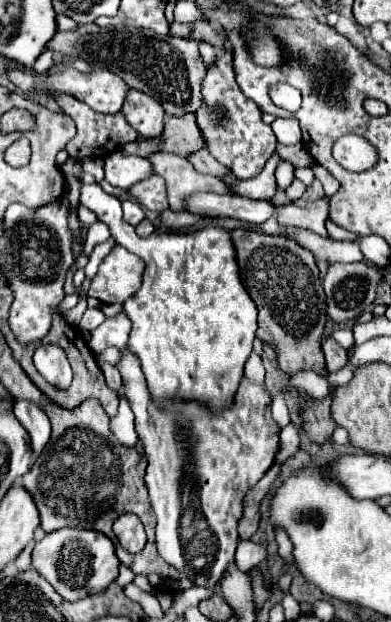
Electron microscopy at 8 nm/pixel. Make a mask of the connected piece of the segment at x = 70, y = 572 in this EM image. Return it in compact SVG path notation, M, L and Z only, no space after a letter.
M57 529L37 541L33 549L33 569L37 569L67 601L79 601L87 595L105 591L117 579L119 565L113 541L93 529Z

